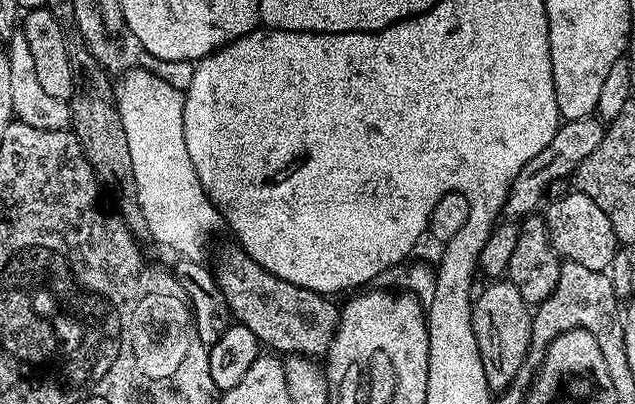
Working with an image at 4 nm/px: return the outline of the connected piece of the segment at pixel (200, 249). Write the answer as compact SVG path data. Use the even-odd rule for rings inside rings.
M153 68L125 70L124 81L117 88L120 119L124 119L124 135L128 135L128 152L132 154L132 175L136 179L136 195L140 211L148 223L148 234L162 245L175 249L179 258L188 261L202 261L205 258L206 244L210 233L223 228L224 219L202 190L196 167L192 167L192 158L188 155L188 146L184 143L184 103L183 90L169 85Z

